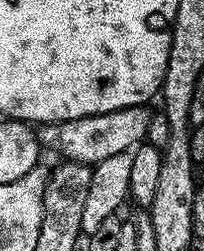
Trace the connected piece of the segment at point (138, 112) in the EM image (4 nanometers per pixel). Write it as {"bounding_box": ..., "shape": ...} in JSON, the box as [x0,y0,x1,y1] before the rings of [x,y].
{"bounding_box":[37,106,151,167],"shape":[[[147,106],[131,107],[111,113],[95,114],[94,117],[71,119],[64,123],[53,121],[41,124],[37,128],[37,135],[45,150],[60,153],[63,160],[93,167],[108,157],[133,150],[142,143],[147,138],[151,116],[151,110]]]}

